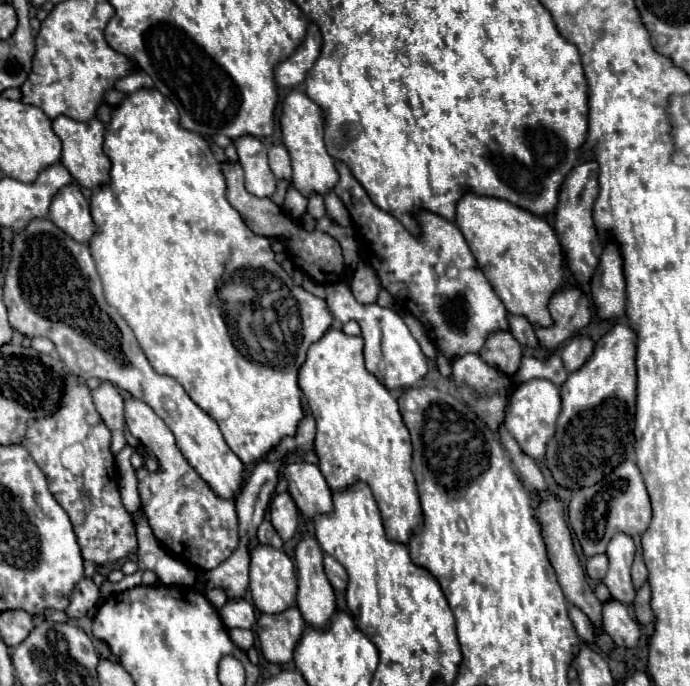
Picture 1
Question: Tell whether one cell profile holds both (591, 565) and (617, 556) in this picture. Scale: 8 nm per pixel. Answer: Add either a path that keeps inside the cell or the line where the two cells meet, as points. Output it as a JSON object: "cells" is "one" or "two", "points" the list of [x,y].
{"cells":"two","points":[[602,582],[603,579],[606,577],[609,566],[608,557],[605,554]]}

